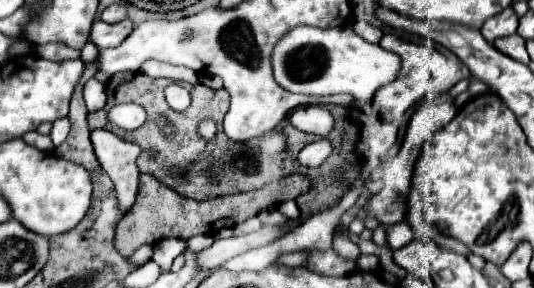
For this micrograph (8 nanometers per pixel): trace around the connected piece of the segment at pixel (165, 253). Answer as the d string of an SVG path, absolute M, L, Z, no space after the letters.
M166 238L164 242L158 242L158 244L154 246L154 256L152 256L152 260L160 266L162 272L168 272L170 266L172 266L172 262L174 262L174 258L176 258L178 254L182 254L184 248L186 248L186 242L184 242L184 240Z

